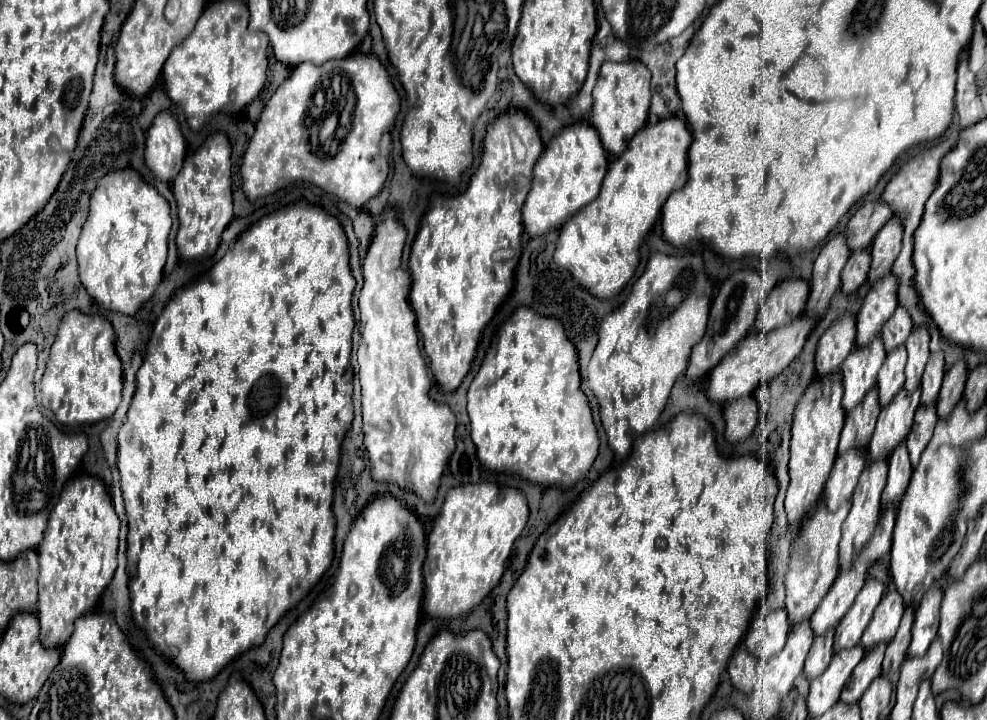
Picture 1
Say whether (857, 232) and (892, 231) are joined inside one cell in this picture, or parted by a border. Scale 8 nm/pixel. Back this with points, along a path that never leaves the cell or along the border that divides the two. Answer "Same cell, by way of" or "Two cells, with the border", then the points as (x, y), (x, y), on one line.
Two cells, with the border (870, 248), (878, 231), (895, 214)

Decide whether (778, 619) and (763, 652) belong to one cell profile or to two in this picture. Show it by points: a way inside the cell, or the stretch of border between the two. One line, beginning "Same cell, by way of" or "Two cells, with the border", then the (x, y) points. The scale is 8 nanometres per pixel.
Same cell, by way of (764, 651)

